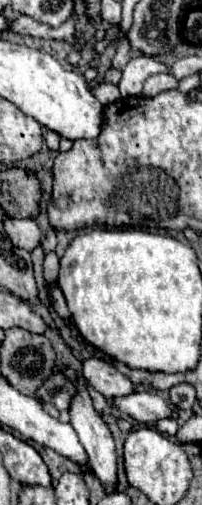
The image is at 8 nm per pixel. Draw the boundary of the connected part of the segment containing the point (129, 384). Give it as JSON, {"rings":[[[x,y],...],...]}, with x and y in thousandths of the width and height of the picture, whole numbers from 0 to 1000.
{"rings":[[[485,709],[416,713],[406,741],[426,756],[455,760],[525,788],[604,788],[673,776],[673,760],[515,713]]]}

